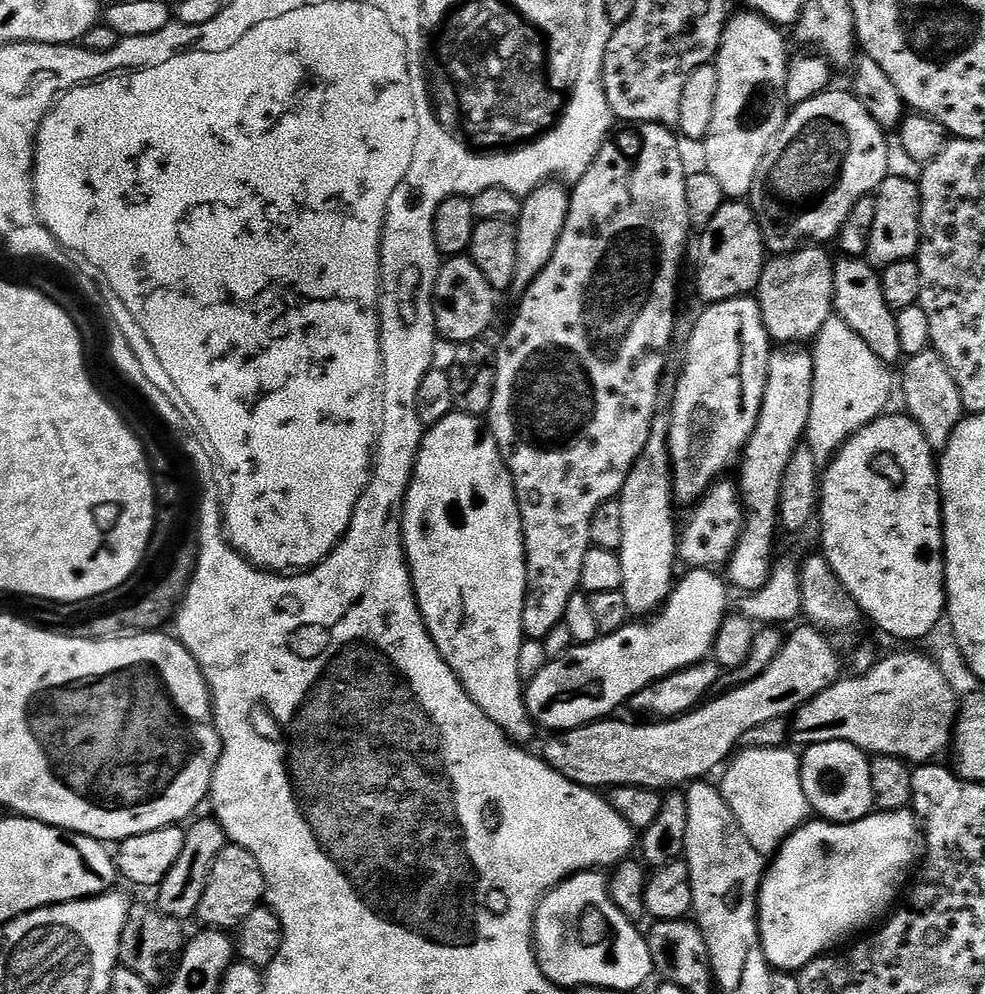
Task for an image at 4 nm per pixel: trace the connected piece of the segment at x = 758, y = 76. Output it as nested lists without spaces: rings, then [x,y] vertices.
[[[751,10],[743,11],[737,16],[735,13],[724,28],[724,37],[714,61],[718,70],[718,102],[715,103],[710,134],[702,144],[703,167],[721,184],[724,195],[728,198],[744,198],[751,193],[754,178],[766,154],[776,143],[777,134],[783,130],[790,111],[784,99],[790,63],[790,51],[788,52],[788,44],[784,41],[785,33],[777,25],[771,24],[765,16],[759,16]]]

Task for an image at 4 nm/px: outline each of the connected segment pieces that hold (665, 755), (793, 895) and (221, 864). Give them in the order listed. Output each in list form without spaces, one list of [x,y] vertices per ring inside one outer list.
[[[807,627],[785,639],[778,658],[758,678],[736,684],[721,696],[713,695],[695,712],[663,722],[636,722],[640,724],[605,718],[569,732],[557,732],[549,735],[543,759],[558,774],[570,778],[570,782],[593,790],[618,786],[676,790],[703,781],[741,747],[754,726],[762,726],[762,722],[773,718],[791,717],[803,704],[809,704],[822,690],[841,679],[840,656],[835,646],[819,628]]]
[[[876,810],[870,816],[863,816],[860,820],[855,820],[853,824],[834,824],[823,818],[816,818],[809,823],[803,824],[795,834],[788,837],[780,845],[780,851],[775,853],[774,859],[767,865],[764,874],[764,885],[760,887],[760,936],[763,938],[764,953],[769,964],[772,965],[773,969],[779,970],[784,974],[799,973],[800,969],[805,968],[812,960],[817,960],[819,956],[831,953],[835,949],[832,947],[847,932],[858,931],[868,919],[877,919],[876,921],[879,921],[885,914],[891,913],[894,908],[892,903],[895,902],[896,895],[900,892],[900,887],[904,883],[906,883],[905,885],[909,883],[910,877],[913,875],[921,856],[922,824],[921,821],[916,819],[915,812],[911,810],[903,812],[881,812]]]
[[[229,843],[222,850],[222,854],[214,858],[214,866],[210,870],[202,902],[198,902],[195,919],[201,920],[204,923],[201,925],[212,930],[236,930],[246,918],[246,914],[250,914],[250,910],[261,907],[265,896],[264,875],[262,866],[258,866],[258,858],[254,858],[250,850]]]

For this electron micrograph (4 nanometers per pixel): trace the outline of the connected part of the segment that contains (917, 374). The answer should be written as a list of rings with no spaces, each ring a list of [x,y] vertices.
[[[934,350],[907,357],[903,368],[904,404],[908,407],[905,408],[907,415],[911,416],[915,424],[926,434],[933,450],[943,450],[950,442],[950,434],[954,434],[954,430],[966,415],[958,382],[950,366],[946,366],[944,359]]]

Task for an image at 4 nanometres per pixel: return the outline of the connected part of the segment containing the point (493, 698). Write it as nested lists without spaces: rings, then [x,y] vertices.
[[[453,410],[442,422],[427,429],[424,439],[420,441],[420,452],[416,455],[416,469],[412,472],[404,497],[404,518],[402,521],[404,533],[404,554],[408,557],[408,573],[412,576],[412,589],[420,607],[424,624],[428,627],[430,638],[434,638],[434,646],[442,654],[442,658],[450,666],[450,670],[460,680],[466,694],[494,722],[521,746],[531,745],[532,735],[538,732],[537,725],[528,714],[528,707],[524,701],[526,691],[525,681],[519,674],[519,651],[525,642],[524,627],[522,626],[522,610],[524,609],[524,595],[528,589],[528,567],[524,557],[524,527],[520,517],[520,507],[516,501],[516,488],[512,484],[512,476],[504,465],[502,454],[496,445],[496,439],[486,427],[485,421],[479,416],[467,416],[464,412]]]

